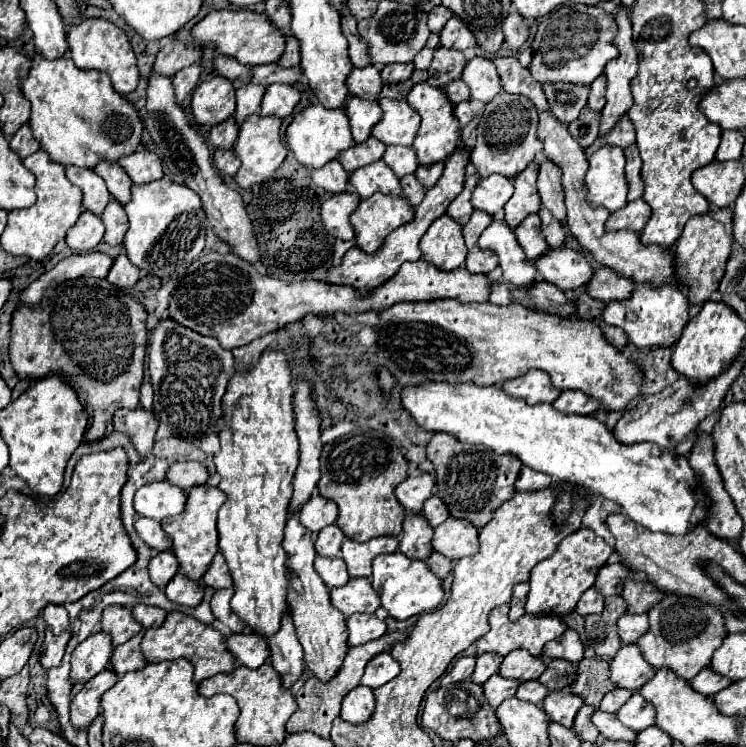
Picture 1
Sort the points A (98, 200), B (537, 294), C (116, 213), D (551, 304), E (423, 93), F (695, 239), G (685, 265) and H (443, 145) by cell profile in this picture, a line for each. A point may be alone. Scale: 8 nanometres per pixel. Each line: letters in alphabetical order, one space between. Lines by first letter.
A
B D
C
E H
F G

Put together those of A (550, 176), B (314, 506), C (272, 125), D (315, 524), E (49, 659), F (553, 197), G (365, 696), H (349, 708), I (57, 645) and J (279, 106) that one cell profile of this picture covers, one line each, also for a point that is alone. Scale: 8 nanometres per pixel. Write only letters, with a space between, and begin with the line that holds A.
A F
B D
C
E I
G H
J

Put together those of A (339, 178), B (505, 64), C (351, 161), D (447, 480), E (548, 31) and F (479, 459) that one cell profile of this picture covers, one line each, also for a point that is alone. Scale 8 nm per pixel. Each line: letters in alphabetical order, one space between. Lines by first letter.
A
B
C
D F
E

